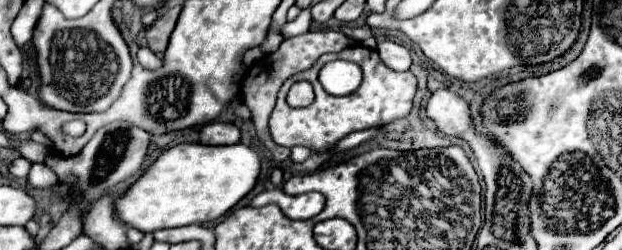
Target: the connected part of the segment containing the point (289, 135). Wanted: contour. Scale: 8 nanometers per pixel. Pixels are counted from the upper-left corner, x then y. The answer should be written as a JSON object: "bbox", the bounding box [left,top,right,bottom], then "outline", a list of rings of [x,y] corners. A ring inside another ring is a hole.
{"bbox":[269,46,417,150],"outline":[[[351,46],[351,48],[345,48],[339,54],[323,54],[309,70],[291,76],[281,86],[281,90],[277,94],[277,106],[275,106],[275,110],[271,114],[271,120],[269,120],[271,136],[281,146],[291,148],[291,146],[303,144],[303,146],[309,146],[313,150],[327,150],[333,144],[337,144],[343,138],[343,134],[351,134],[355,130],[365,130],[365,128],[377,128],[405,118],[412,109],[415,92],[417,92],[416,77],[411,72],[395,72],[395,70],[385,66],[381,62],[377,50],[369,50],[365,46]],[[337,58],[339,60],[351,60],[351,62],[359,64],[361,70],[363,70],[361,86],[353,94],[341,96],[341,98],[327,94],[317,80],[319,70],[327,62],[337,60]],[[299,80],[313,82],[313,88],[315,88],[315,102],[307,108],[291,108],[285,102],[285,96],[287,96],[291,84],[295,84]]]}

